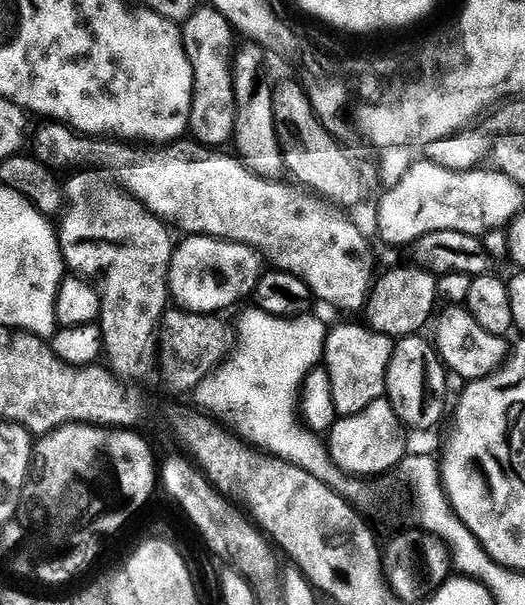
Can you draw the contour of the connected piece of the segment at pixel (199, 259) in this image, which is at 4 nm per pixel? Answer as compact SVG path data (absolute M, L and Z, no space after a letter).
M189 236L186 242L176 247L169 265L169 297L180 309L191 314L216 315L217 310L229 310L236 302L241 302L252 295L263 273L263 258L260 253L249 245L238 242L221 241L218 238Z

